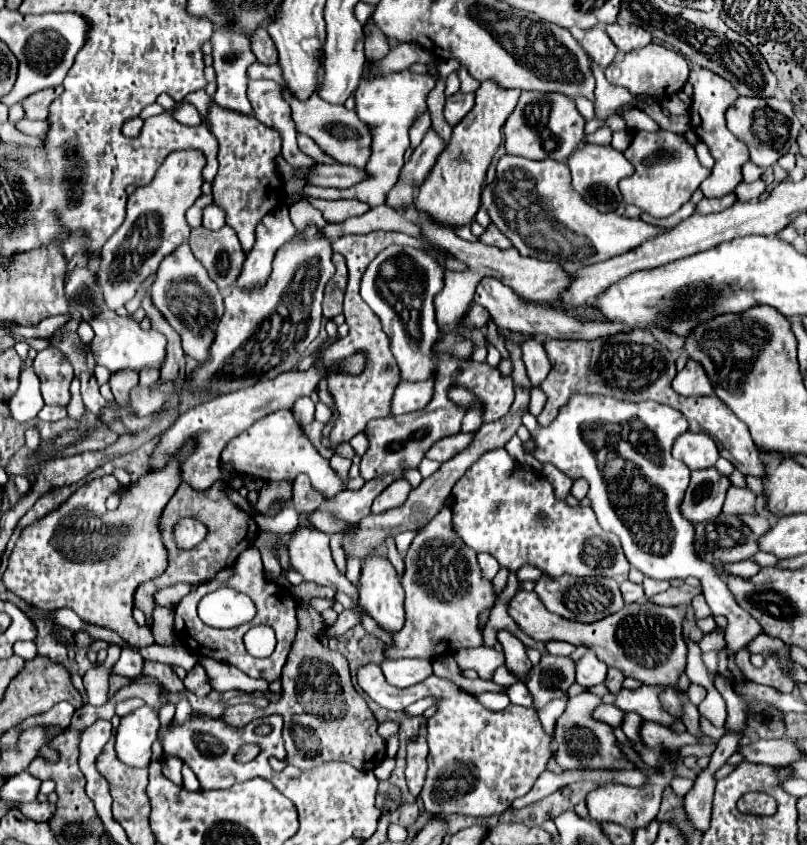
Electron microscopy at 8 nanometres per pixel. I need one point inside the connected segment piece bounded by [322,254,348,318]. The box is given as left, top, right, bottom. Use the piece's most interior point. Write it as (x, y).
(332, 304)

